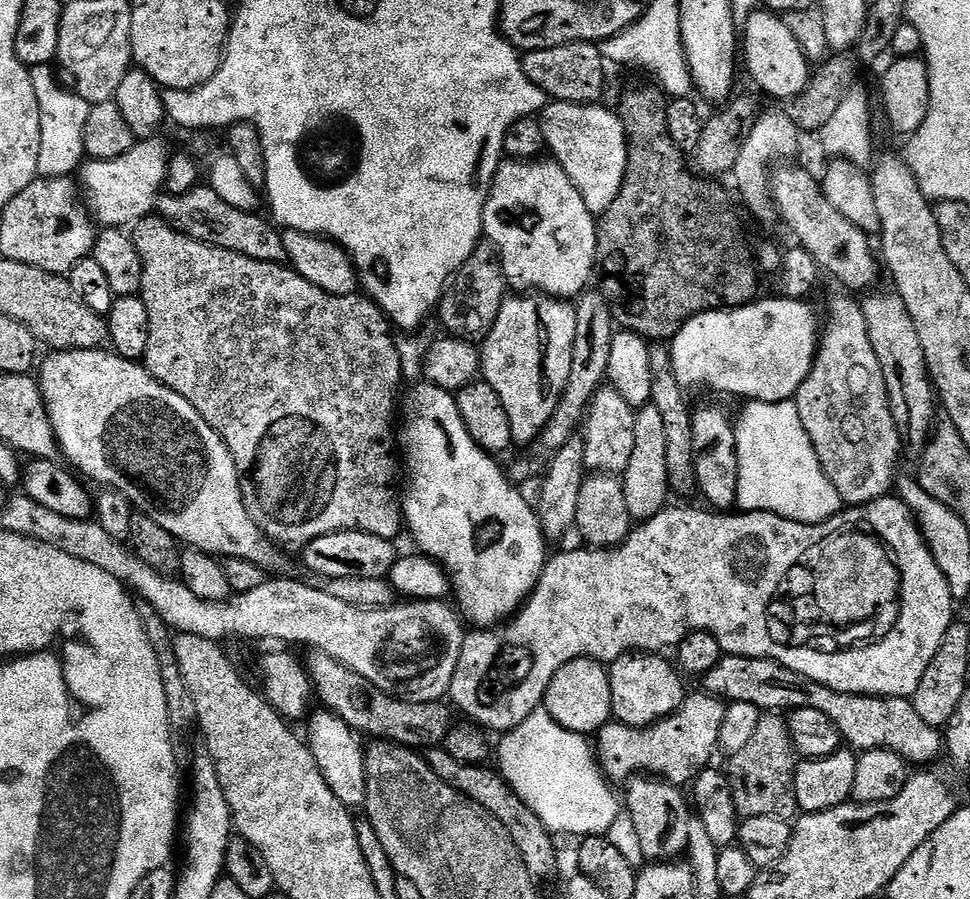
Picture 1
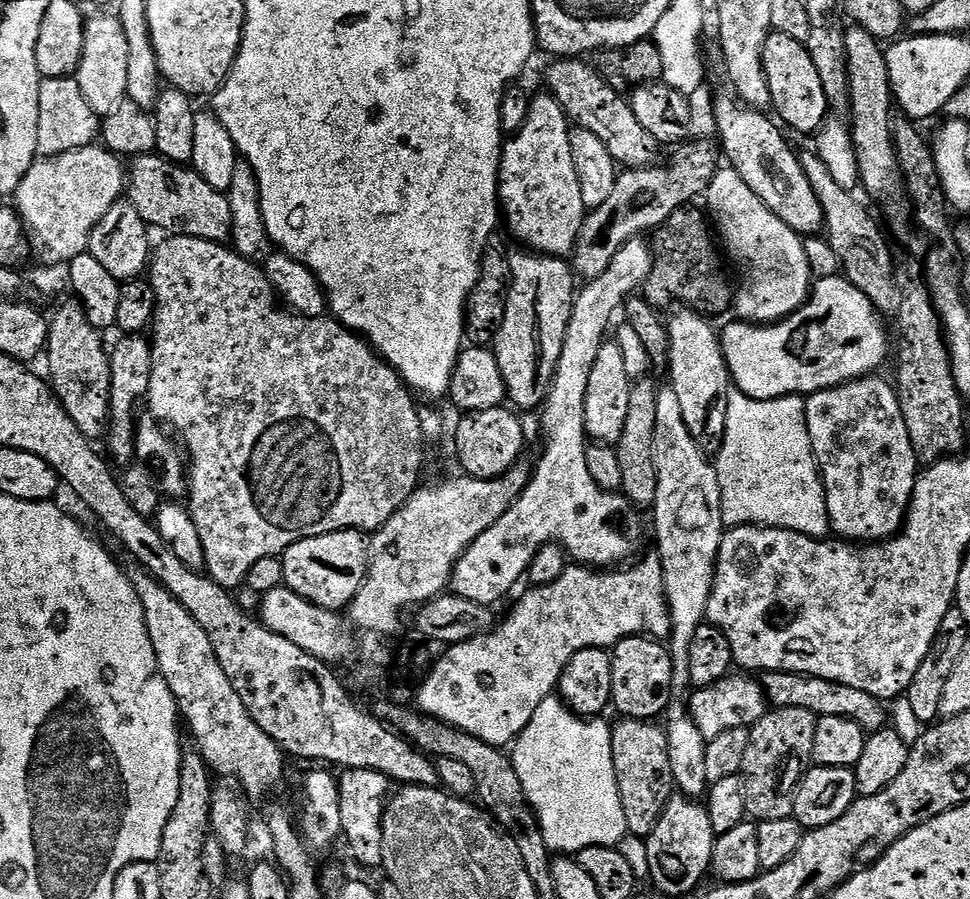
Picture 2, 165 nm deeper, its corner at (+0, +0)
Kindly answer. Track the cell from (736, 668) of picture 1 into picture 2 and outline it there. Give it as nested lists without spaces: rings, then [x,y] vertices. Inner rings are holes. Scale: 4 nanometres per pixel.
[[[765,672],[762,676],[762,687],[769,705],[777,708],[797,708],[810,710],[816,717],[833,716],[856,720],[865,733],[881,731],[888,720],[884,713],[885,701],[866,694],[866,690],[854,690],[854,686],[839,684],[833,680],[823,680],[817,676],[803,676],[800,672]]]

